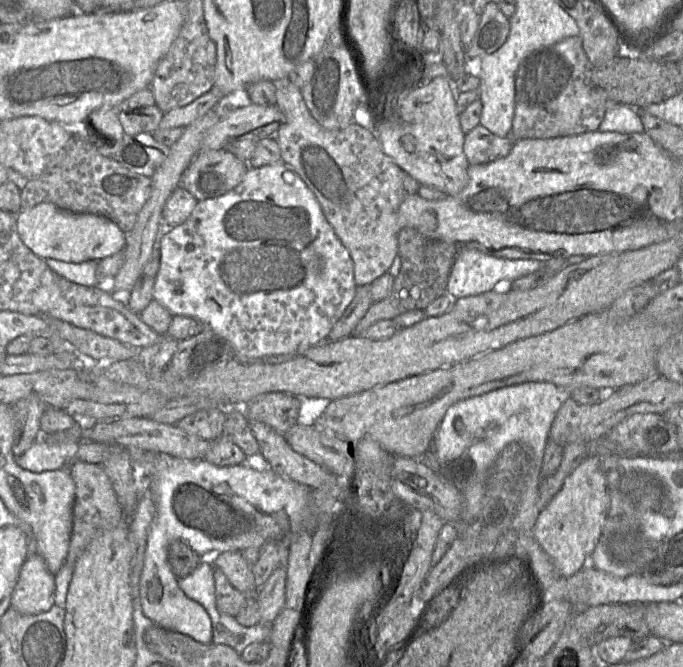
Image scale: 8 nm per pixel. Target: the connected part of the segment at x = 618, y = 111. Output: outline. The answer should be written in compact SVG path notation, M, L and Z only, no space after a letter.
M609 103L609 108L607 109L604 119L601 122L597 131L600 132L619 132L619 133L642 133L644 132L644 126L642 124L641 118L637 113L636 109L643 108L631 108L628 105L621 103Z

